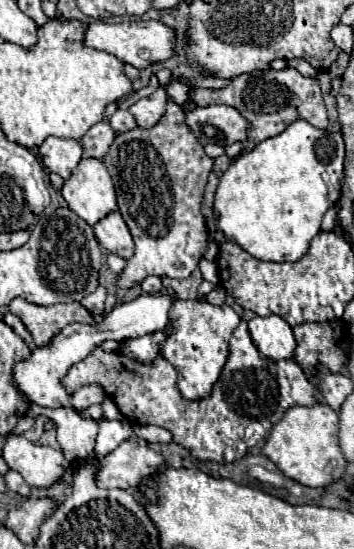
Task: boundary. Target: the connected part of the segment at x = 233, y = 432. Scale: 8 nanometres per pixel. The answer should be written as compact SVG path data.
M245 320L231 336L227 364L223 366L223 372L207 398L183 398L177 388L177 372L173 364L163 358L163 354L159 354L151 364L143 364L125 354L105 354L101 348L95 348L87 360L73 364L67 370L67 376L63 376L61 384L67 394L77 392L85 384L101 386L117 404L123 418L127 418L131 424L153 424L165 428L173 434L175 444L181 444L199 460L213 462L235 462L245 454L261 452L263 442L255 446L245 444L243 436L247 424L263 424L265 432L269 432L271 426L281 420L281 414L285 414L287 408L295 404L315 404L315 388L311 382L307 382L303 370L293 360L271 360L259 354L251 342Z

